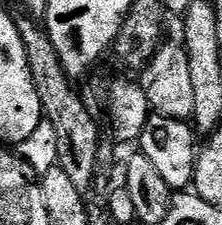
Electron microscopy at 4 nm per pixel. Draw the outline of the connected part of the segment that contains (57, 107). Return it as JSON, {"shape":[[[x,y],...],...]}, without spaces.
{"shape":[[[32,16],[16,18],[18,36],[22,36],[22,48],[26,48],[26,60],[30,64],[30,76],[38,92],[43,117],[52,125],[56,133],[56,158],[60,168],[70,176],[71,183],[81,192],[88,192],[96,178],[96,169],[100,166],[100,130],[96,127],[96,118],[88,111],[86,103],[75,90],[73,79],[62,68],[58,52],[50,40],[47,29],[36,22]]]}

